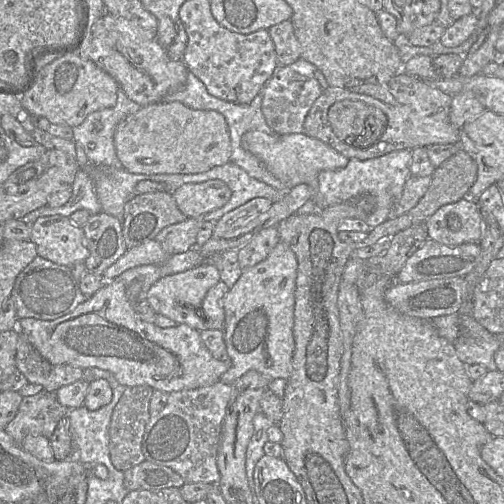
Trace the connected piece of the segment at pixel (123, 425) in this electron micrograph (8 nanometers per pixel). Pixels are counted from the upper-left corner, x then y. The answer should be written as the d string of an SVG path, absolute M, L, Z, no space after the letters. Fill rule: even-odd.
M148 385L127 387L115 406L109 425L109 453L114 467L126 471L145 459L142 451L142 440L145 428L150 420L150 400L154 389Z

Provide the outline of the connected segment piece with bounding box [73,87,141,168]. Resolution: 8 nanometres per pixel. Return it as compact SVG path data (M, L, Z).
M119 87L117 101L113 107L95 111L80 125L73 127L73 141L84 148L90 166L123 168L116 155L115 129L121 121L136 113L140 107Z

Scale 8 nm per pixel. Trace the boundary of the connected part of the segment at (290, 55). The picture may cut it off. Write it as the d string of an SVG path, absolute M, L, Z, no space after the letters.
M291 20L272 26L268 32L275 46L279 66L290 65L301 57L301 48Z

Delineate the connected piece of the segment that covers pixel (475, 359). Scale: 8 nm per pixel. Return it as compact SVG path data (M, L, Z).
M462 314L459 336L454 347L459 359L466 365L483 365L488 371L497 370L494 355L499 349L501 340L497 334L490 333L471 314Z

